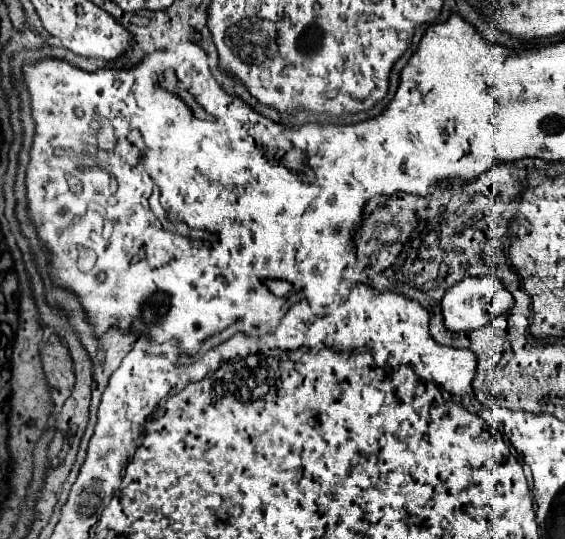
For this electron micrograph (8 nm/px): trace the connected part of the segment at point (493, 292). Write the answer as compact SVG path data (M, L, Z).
M495 274L487 276L467 276L449 288L441 300L441 314L443 324L447 330L461 332L461 330L475 330L485 326L491 318L505 314L509 308L513 308L513 296L507 292L503 282Z

